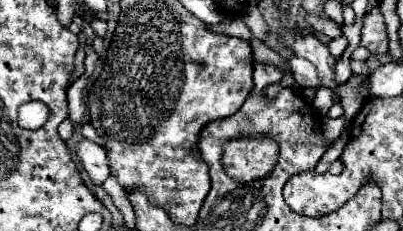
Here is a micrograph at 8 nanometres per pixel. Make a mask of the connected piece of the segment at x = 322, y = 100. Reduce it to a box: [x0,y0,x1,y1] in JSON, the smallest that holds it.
[313,87,334,115]

